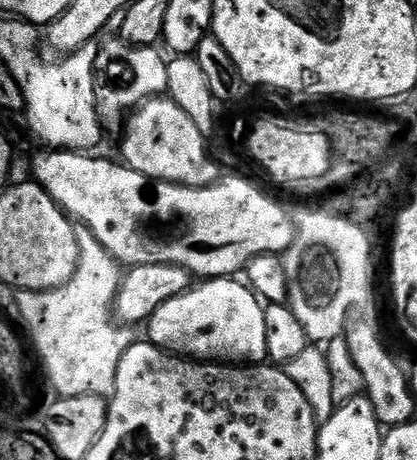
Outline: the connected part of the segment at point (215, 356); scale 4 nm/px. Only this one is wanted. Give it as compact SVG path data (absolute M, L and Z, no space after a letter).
M234 277L206 279L199 285L191 286L189 291L164 301L160 309L148 320L149 342L162 350L179 357L189 357L195 361L221 361L226 365L258 365L267 358L266 330L264 329L263 304L245 282Z

